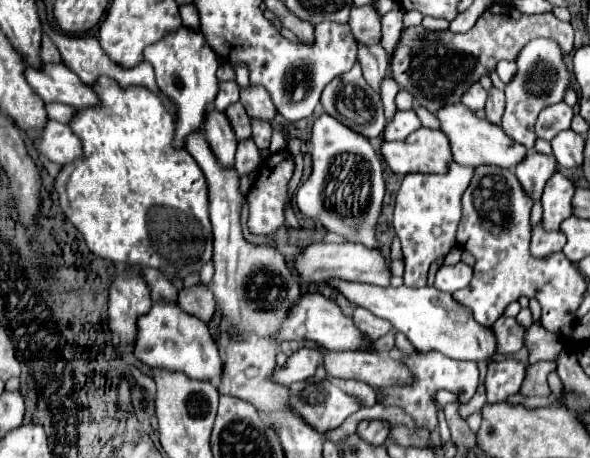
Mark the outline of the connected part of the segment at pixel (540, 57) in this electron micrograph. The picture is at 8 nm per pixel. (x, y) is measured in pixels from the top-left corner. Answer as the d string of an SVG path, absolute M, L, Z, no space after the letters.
M549 38L531 40L521 50L521 54L517 56L515 62L517 62L517 72L515 72L513 80L505 86L507 104L505 104L501 128L509 138L523 144L527 150L533 150L535 140L537 140L535 120L543 108L551 106L553 102L563 100L563 96L569 88L569 82L571 82L571 72L567 68L565 58L563 58L561 46Z

